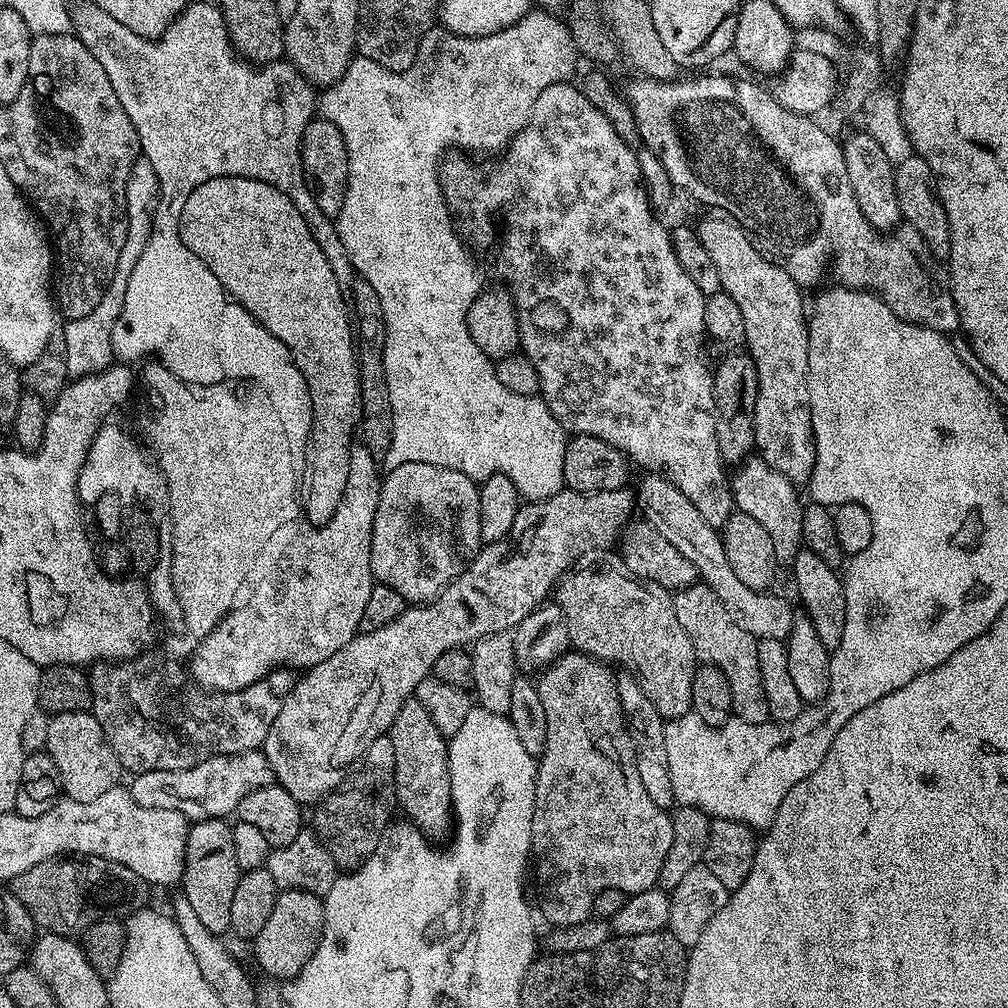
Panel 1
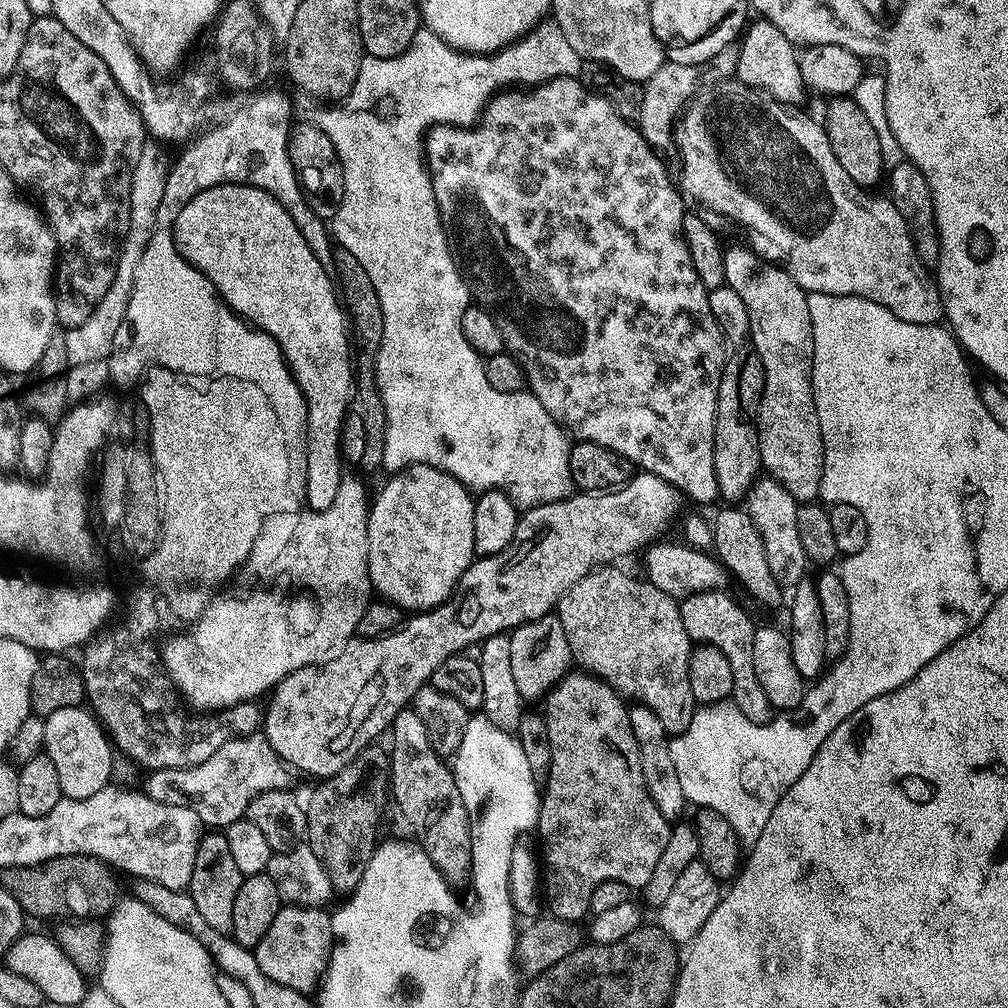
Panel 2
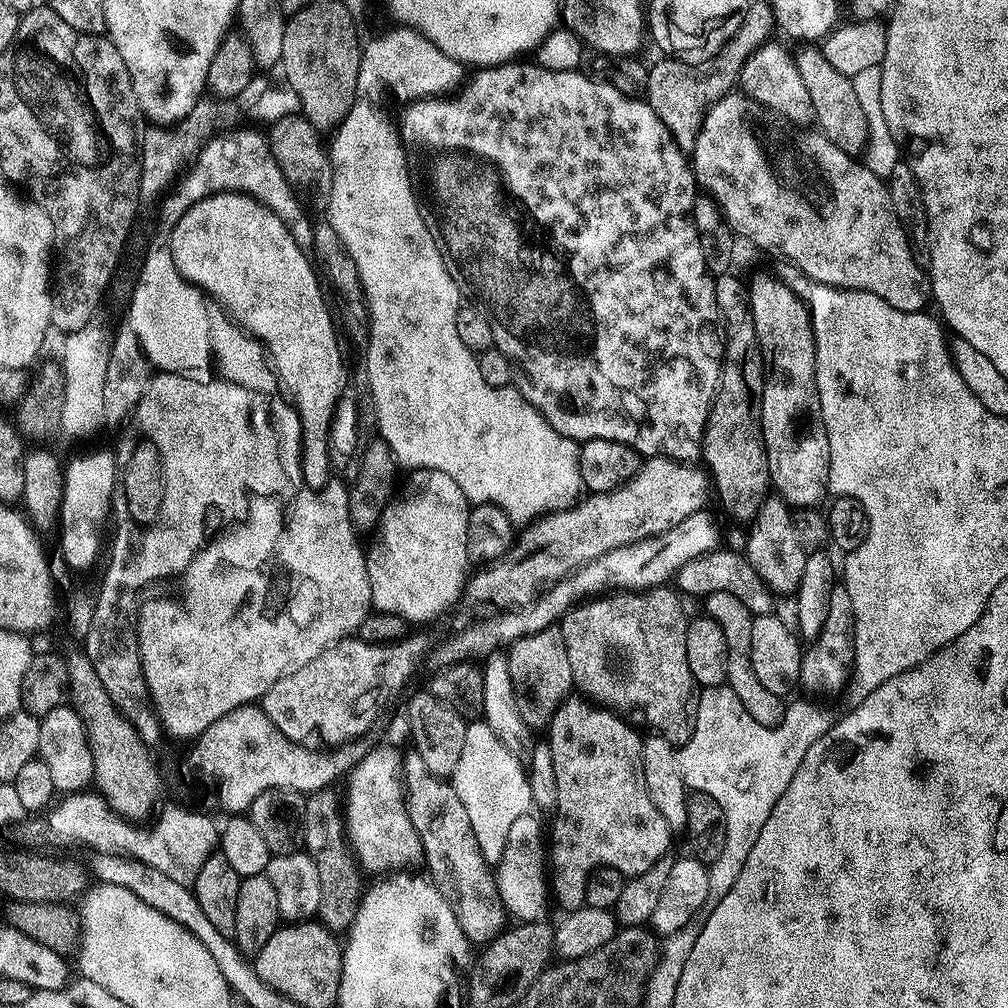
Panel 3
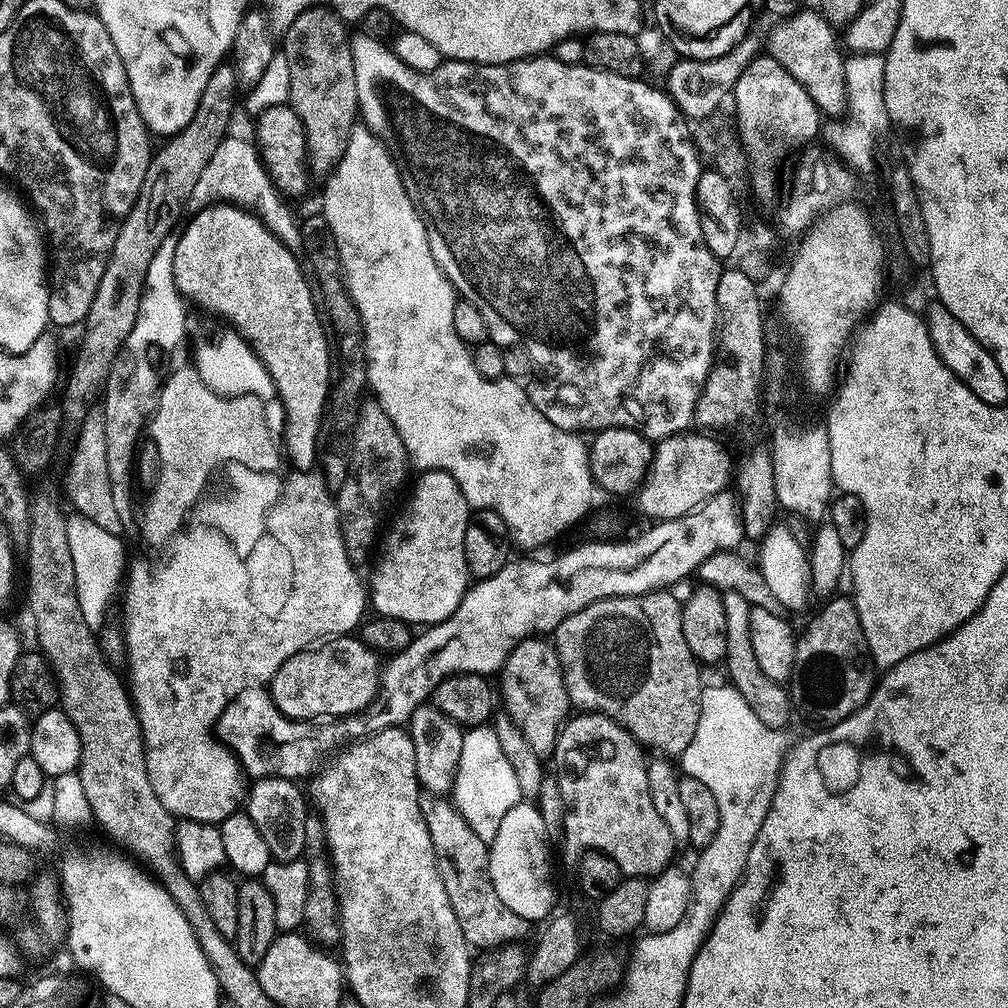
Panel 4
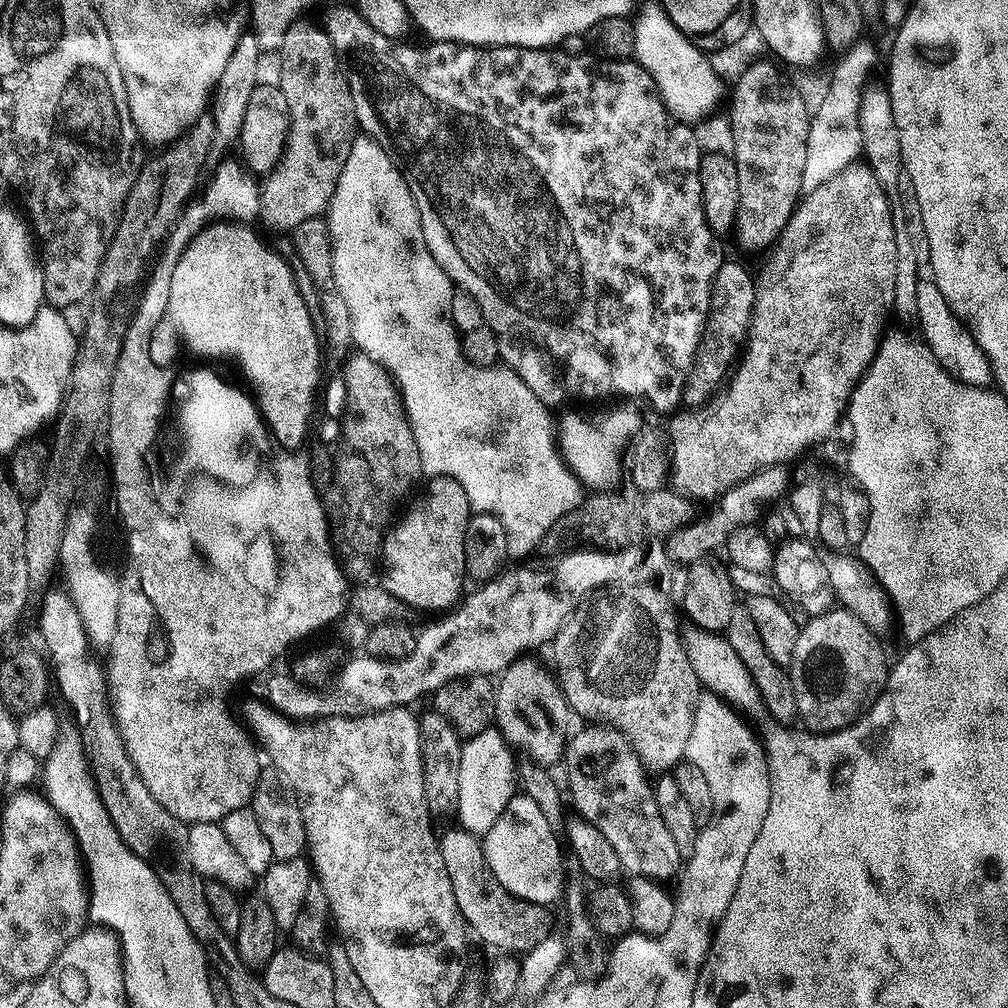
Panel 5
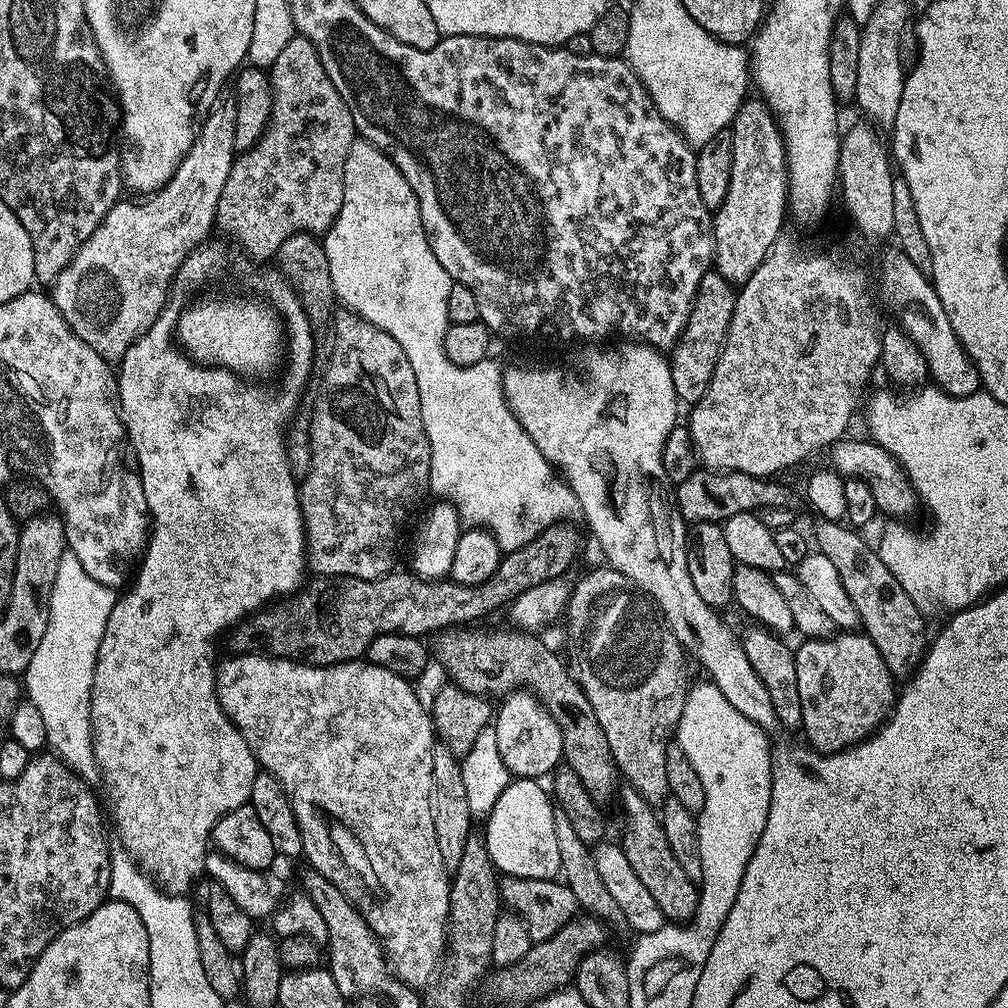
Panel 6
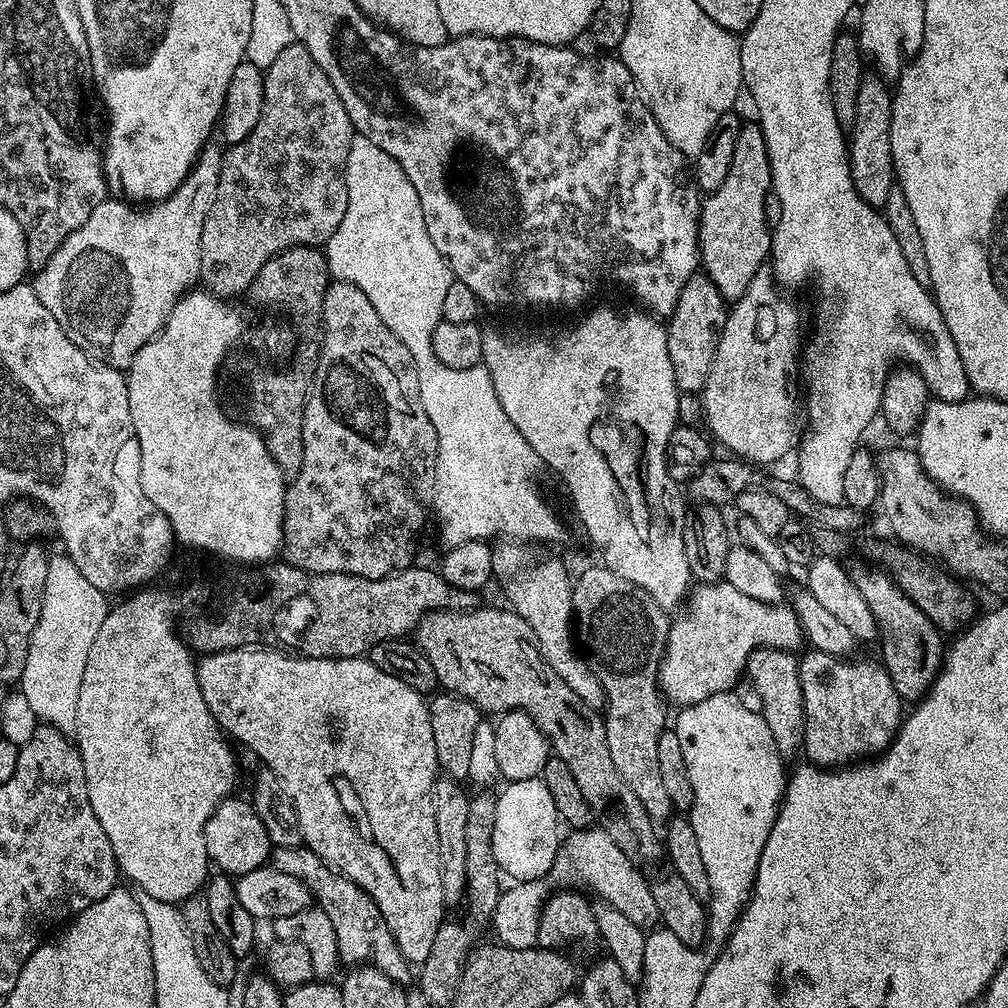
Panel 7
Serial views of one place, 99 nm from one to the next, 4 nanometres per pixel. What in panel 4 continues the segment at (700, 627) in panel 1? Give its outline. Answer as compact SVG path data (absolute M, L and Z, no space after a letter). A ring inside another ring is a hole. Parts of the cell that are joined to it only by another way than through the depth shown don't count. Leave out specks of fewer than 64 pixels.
M724 592L724 609L726 610L726 654L724 660L728 664L728 676L732 687L746 698L750 710L766 722L766 726L777 730L787 729L788 719L794 716L794 705L790 692L781 681L766 678L762 666L758 666L758 658L754 658L754 646L750 642L750 610L753 605L738 593Z

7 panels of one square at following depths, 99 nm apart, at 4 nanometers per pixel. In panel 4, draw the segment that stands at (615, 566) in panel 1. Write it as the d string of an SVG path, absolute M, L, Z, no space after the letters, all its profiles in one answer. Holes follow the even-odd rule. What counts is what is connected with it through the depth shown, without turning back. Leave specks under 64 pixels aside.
M661 590L658 592L647 592L641 596L607 596L602 598L598 602L594 602L590 606L586 606L582 610L578 610L578 614L570 614L570 618L566 618L561 622L561 624L556 628L554 633L554 643L556 645L556 653L558 654L558 662L560 663L560 669L564 675L564 685L566 686L566 694L568 695L569 705L573 709L579 710L581 713L585 712L597 712L599 716L608 716L614 722L618 722L629 734L631 734L640 745L645 749L651 750L653 748L653 753L663 754L668 758L678 758L686 750L686 746L690 746L690 738L694 738L694 730L698 730L698 718L700 717L700 690L702 687L702 681L700 681L700 668L701 665L698 663L697 658L694 653L690 650L690 646L686 646L686 634L682 634L682 604L678 599L675 600L672 597L673 593L668 590Z

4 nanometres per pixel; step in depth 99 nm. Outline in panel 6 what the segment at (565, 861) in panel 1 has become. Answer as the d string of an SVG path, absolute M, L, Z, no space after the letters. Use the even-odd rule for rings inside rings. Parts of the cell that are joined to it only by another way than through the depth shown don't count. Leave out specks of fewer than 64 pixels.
M625 787L623 791L624 837L619 837L618 843L630 866L634 866L634 874L638 874L642 886L646 886L654 902L658 902L658 910L662 910L665 921L683 922L691 919L699 898L697 881L688 876L682 866L678 866L678 858L674 858L670 842L666 842L657 809L647 804L633 788Z

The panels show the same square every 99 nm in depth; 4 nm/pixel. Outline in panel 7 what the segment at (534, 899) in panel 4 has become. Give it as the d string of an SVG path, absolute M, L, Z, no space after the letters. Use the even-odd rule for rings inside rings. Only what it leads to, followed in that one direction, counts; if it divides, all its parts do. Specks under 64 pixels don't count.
M543 779L513 780L507 785L504 793L496 796L496 813L494 814L494 858L498 862L501 873L505 877L513 876L516 882L526 880L542 880L547 877L554 866L554 858L562 843L562 821L554 806L554 798L550 798L550 790L546 790Z

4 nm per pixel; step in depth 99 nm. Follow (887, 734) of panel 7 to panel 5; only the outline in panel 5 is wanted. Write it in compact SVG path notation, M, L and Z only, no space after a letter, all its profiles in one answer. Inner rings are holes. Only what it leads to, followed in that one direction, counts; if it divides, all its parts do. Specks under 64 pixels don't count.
M833 606L807 622L794 642L790 665L796 714L807 731L837 732L859 720L882 695L890 659L880 645L881 637L845 608Z

